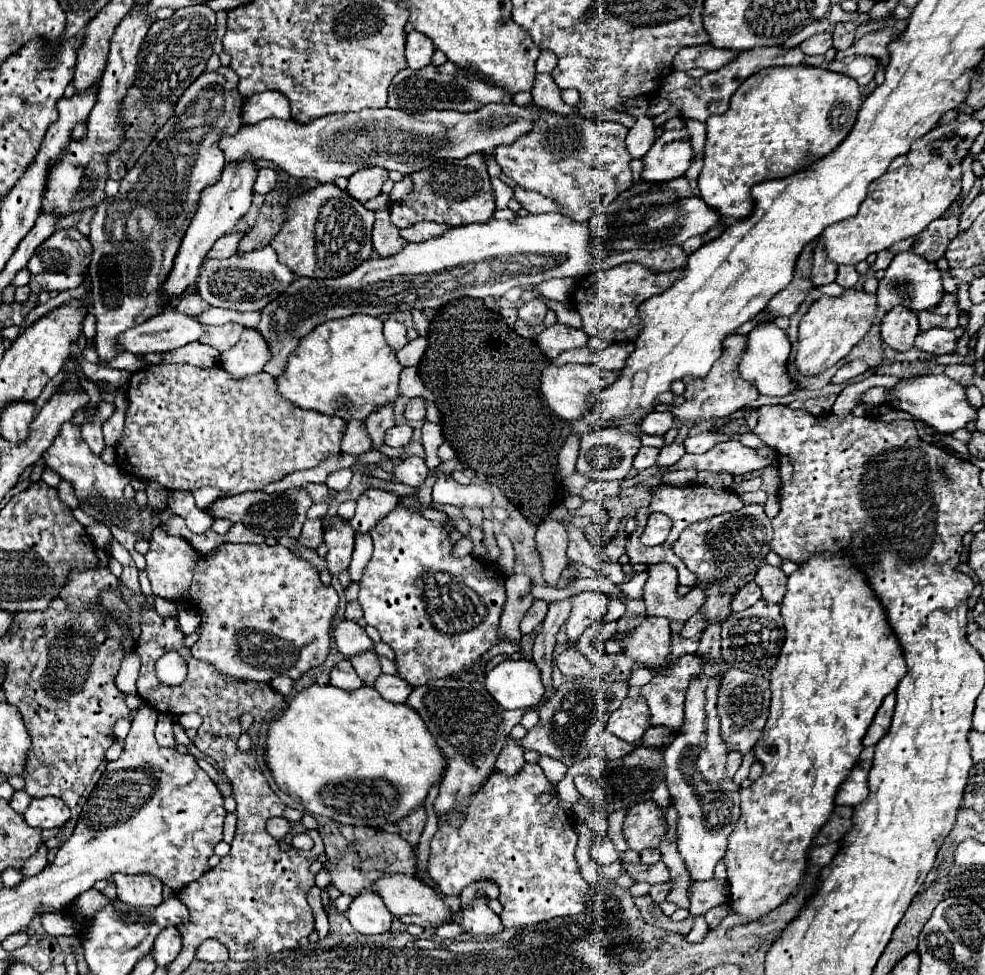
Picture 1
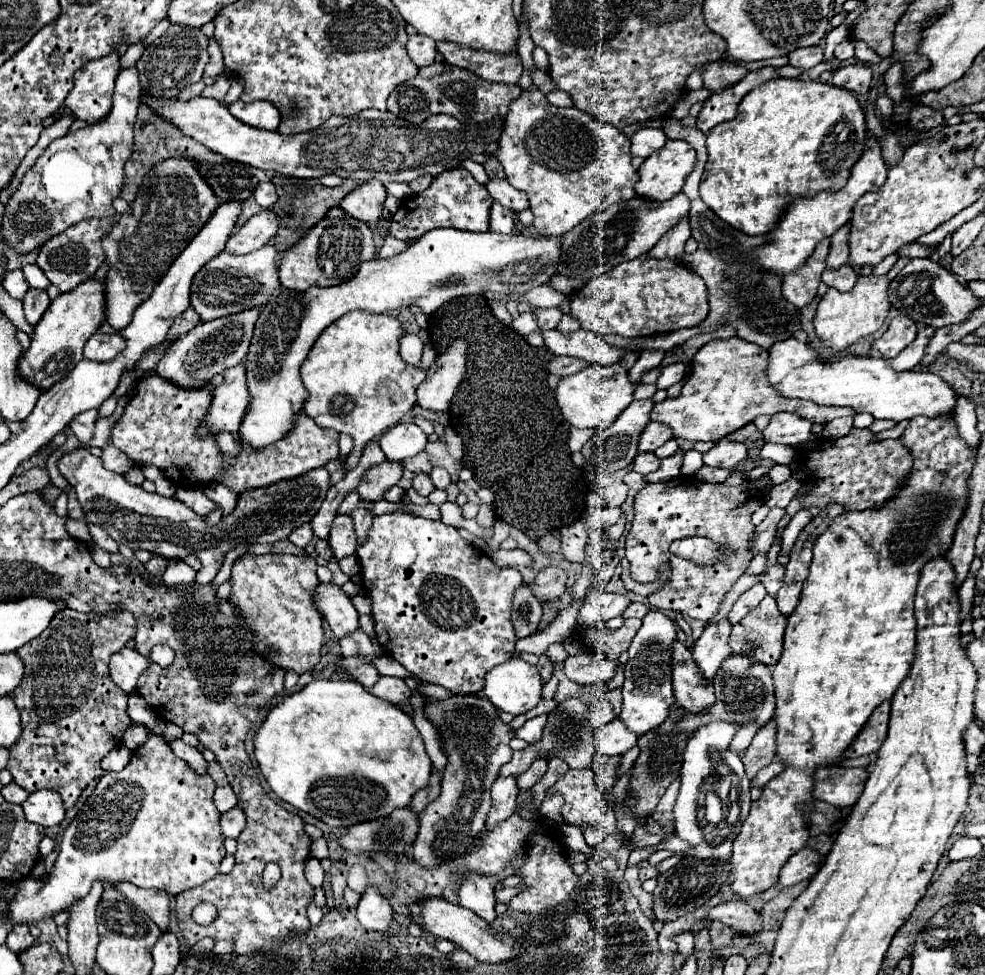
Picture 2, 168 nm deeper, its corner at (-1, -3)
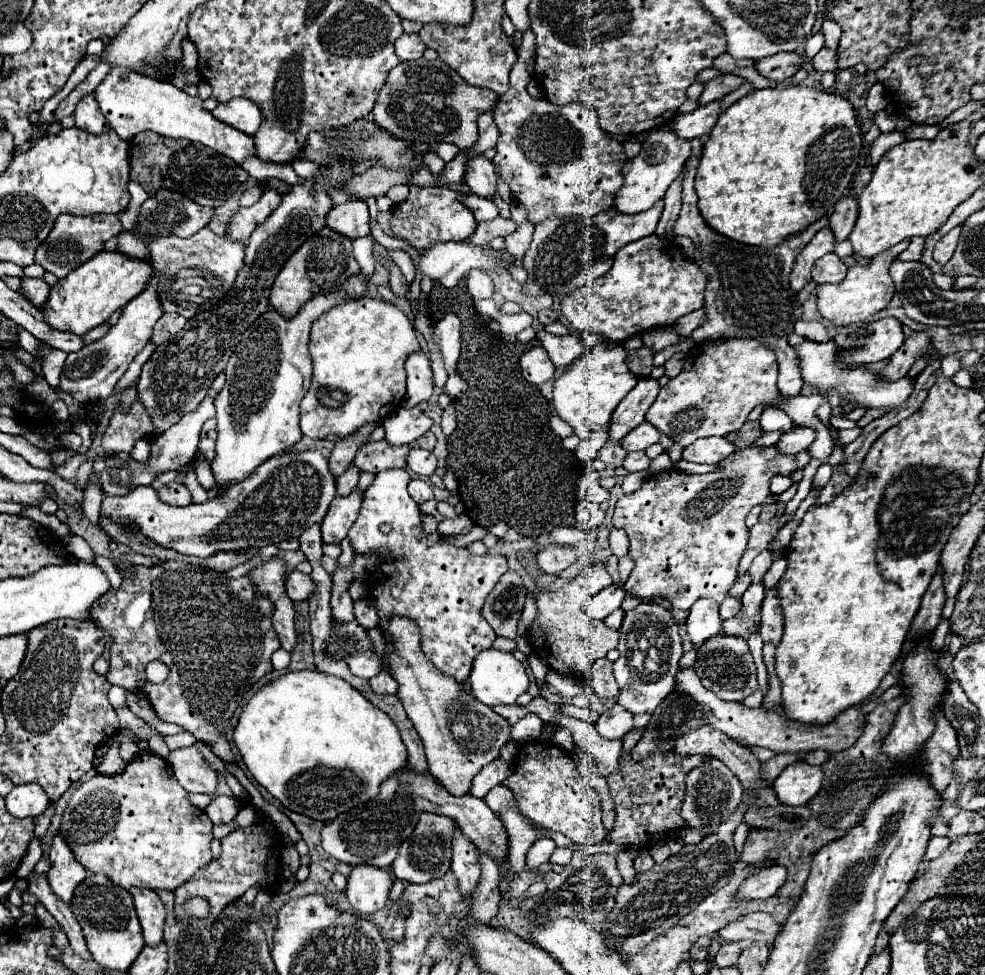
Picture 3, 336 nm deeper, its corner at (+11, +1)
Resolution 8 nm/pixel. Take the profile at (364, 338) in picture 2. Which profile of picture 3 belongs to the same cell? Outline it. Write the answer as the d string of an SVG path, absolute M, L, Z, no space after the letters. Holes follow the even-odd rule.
M359 299L343 305L335 305L321 315L311 327L309 355L313 361L313 381L307 395L301 401L301 431L307 437L323 439L329 433L345 437L361 429L365 423L375 423L395 413L405 397L405 357L419 349L415 329L409 319L391 303L379 299Z

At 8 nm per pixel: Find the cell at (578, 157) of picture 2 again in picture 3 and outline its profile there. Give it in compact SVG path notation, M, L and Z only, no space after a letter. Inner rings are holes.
M531 31L523 35L519 47L519 59L511 69L511 83L509 89L499 97L495 107L495 123L499 127L499 141L497 153L493 157L493 165L499 171L499 177L509 185L513 197L527 209L527 221L537 225L551 217L565 217L565 215L583 215L593 217L595 213L607 211L613 207L615 193L623 185L621 167L625 163L623 145L609 137L597 123L595 109L589 109L579 103L569 105L553 105L547 99L533 99L527 93L527 83L533 75L533 47L535 37Z

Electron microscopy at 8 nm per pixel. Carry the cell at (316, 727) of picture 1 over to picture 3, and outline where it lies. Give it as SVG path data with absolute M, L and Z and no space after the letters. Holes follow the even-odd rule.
M293 671L293 673L285 673L281 677L277 677L275 681L271 681L269 685L265 685L263 689L259 689L251 699L249 703L243 707L243 713L239 717L239 723L233 731L233 741L249 769L249 773L257 779L259 785L263 785L275 799L279 799L287 809L295 811L295 813L303 813L311 819L319 819L319 821L333 821L337 815L353 809L353 807L359 807L359 803L367 803L371 799L375 799L379 795L379 785L393 777L397 771L401 771L403 767L407 767L407 749L399 737L399 729L395 727L395 723L391 721L391 717L387 713L383 713L381 709L377 709L373 703L369 703L357 689L353 689L347 681L339 679L339 677L333 677L333 675L327 675L327 673L321 673L321 671Z

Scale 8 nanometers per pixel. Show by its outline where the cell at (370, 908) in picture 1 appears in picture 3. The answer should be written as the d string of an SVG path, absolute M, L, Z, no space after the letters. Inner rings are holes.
M357 865L347 879L347 899L359 915L379 911L389 899L391 875L385 869Z

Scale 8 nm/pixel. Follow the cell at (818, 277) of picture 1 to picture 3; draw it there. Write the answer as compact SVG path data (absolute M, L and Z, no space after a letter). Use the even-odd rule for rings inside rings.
M843 197L829 219L829 227L835 235L835 243L841 243L847 239L847 233L851 233L857 217L857 199L855 197Z

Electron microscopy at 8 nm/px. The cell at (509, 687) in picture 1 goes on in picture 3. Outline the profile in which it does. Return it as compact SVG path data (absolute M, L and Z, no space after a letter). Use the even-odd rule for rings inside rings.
M487 649L479 653L469 677L471 693L485 705L511 705L529 687L525 665L511 653Z

